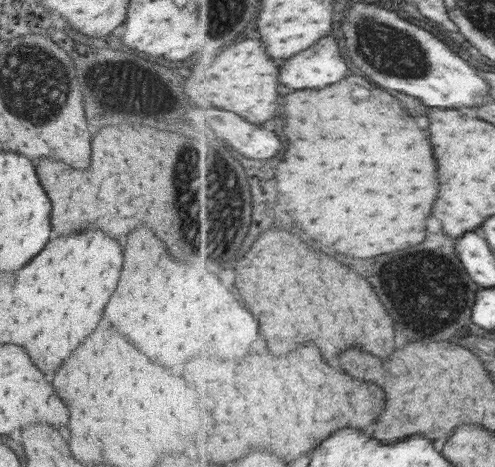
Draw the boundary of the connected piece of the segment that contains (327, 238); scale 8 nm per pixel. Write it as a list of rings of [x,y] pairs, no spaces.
[[[352,76],[346,78],[344,82],[338,82],[336,86],[328,86],[324,90],[304,89],[297,90],[284,96],[284,110],[288,114],[288,132],[289,148],[285,152],[284,159],[278,165],[278,174],[275,178],[278,199],[282,205],[286,204],[286,211],[292,211],[292,214],[298,214],[302,228],[314,236],[316,242],[320,242],[324,248],[332,248],[338,250],[342,254],[354,256],[354,258],[374,258],[374,256],[382,256],[382,254],[390,254],[396,250],[406,250],[412,246],[418,246],[426,240],[428,232],[426,232],[426,222],[432,216],[434,210],[434,202],[438,200],[440,194],[440,180],[438,180],[438,162],[434,158],[434,146],[430,142],[430,132],[422,130],[416,122],[416,118],[412,118],[404,108],[402,102],[392,96],[390,92],[378,88],[378,84],[370,82],[368,78],[362,76]]]

